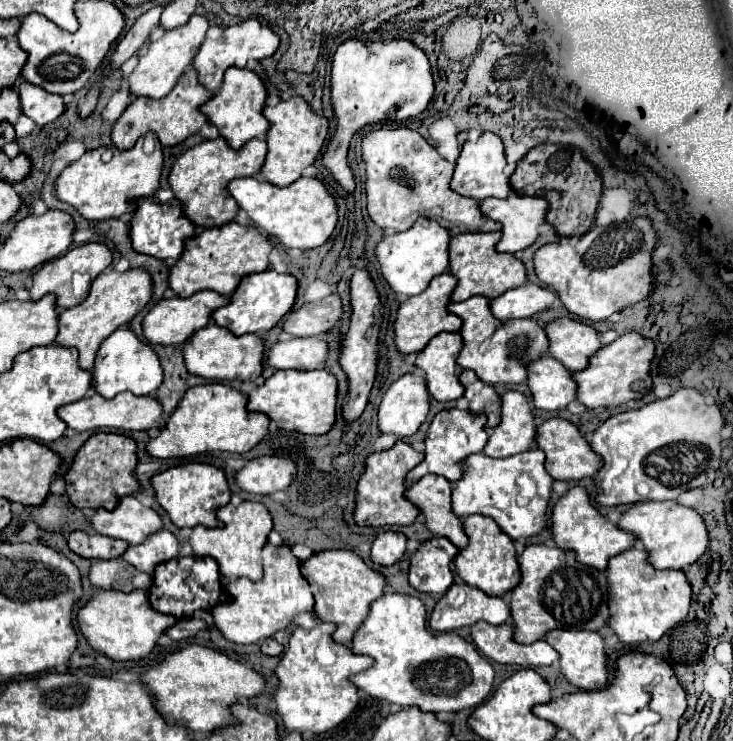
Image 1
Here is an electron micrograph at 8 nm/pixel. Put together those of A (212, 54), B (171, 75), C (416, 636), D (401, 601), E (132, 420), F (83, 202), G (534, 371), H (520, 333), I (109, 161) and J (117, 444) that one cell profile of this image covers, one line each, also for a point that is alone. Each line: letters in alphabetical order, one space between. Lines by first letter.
A
B
C D
E
F I
G
H
J

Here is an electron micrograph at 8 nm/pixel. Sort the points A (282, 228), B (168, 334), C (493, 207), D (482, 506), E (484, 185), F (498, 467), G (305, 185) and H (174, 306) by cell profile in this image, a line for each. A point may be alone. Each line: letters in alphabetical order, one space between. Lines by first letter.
A G
B H
C
D F
E

